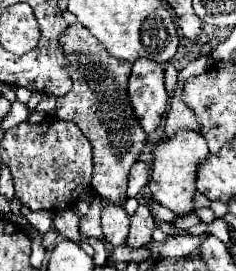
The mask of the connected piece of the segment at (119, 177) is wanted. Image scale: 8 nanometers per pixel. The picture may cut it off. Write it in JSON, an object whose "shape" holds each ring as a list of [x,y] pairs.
{"shape":[[[80,23],[68,27],[66,35],[62,37],[62,45],[70,59],[70,77],[72,77],[72,91],[68,95],[58,97],[56,117],[72,121],[80,127],[84,137],[94,147],[94,175],[92,175],[92,189],[108,203],[124,205],[126,203],[126,183],[128,171],[138,161],[146,133],[136,123],[132,107],[128,105],[126,95],[126,81],[130,73],[130,63],[112,57],[98,39]]]}

